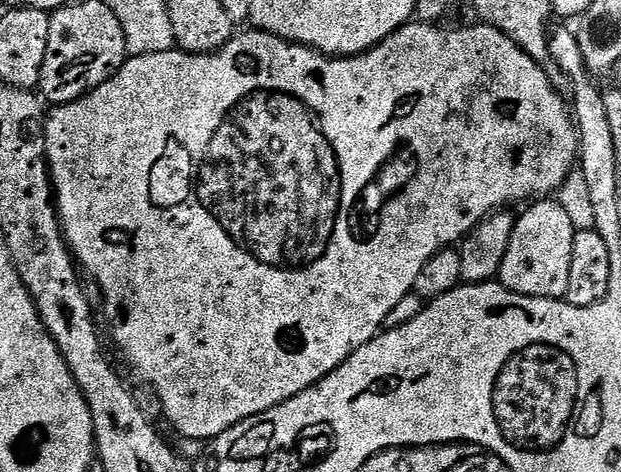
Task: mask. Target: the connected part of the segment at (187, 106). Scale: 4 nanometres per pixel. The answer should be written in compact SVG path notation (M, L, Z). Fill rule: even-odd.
M414 20L414 21L411 21L411 22L410 22L410 23L409 23L409 24L407 24L407 25L405 25L405 26L402 26L402 27L400 27L400 29L399 29L399 30L398 30L398 31L397 31L397 32L396 32L396 33L394 33L394 34L390 34L390 35L388 35L388 36L387 36L387 37L386 37L386 38L385 38L385 39L384 39L384 41L382 41L382 43L381 43L381 44L380 44L380 45L378 45L378 46L373 46L373 47L372 47L372 48L371 48L371 49L370 49L370 50L365 50L365 52L363 52L363 53L362 53L362 54L354 54L354 55L352 55L352 56L351 56L351 58L340 58L340 57L337 57L337 56L330 56L330 57L327 57L327 55L325 55L325 54L320 54L320 53L318 53L318 51L317 51L317 50L315 50L315 49L313 49L313 48L311 48L311 47L309 47L309 46L300 46L300 45L297 45L297 44L295 44L295 43L292 43L292 42L284 42L284 41L282 41L282 39L281 39L281 38L278 38L278 37L277 37L277 36L276 36L276 35L275 35L275 34L263 34L263 33L262 33L262 31L261 31L261 30L256 30L256 29L253 29L253 28L250 28L250 29L247 29L247 30L248 30L248 32L247 32L247 34L242 34L242 33L239 33L239 34L238 34L238 35L237 35L237 36L235 36L235 37L233 37L233 38L231 38L231 40L230 40L230 43L229 43L229 44L228 44L228 45L226 45L226 46L223 46L223 47L222 47L222 49L221 49L221 50L216 50L216 51L214 51L214 53L213 53L213 54L188 54L188 53L185 53L185 52L183 52L183 51L182 51L182 50L181 50L181 49L178 49L178 48L175 48L175 49L173 49L173 50L169 50L169 51L168 51L168 52L156 52L156 53L155 53L155 54L139 54L139 55L137 55L137 56L130 56L130 57L127 57L127 59L126 59L126 63L125 63L125 64L123 64L123 66L122 66L122 67L121 67L121 68L120 68L120 69L118 69L118 71L117 71L117 72L116 72L116 73L114 73L114 74L113 74L113 76L112 76L112 77L111 77L111 78L109 78L109 80L107 80L107 81L106 81L106 82L105 82L105 83L104 83L104 84L100 84L100 85L99 85L99 86L98 86L98 87L97 87L97 88L96 88L96 89L95 89L95 90L92 90L92 91L90 91L90 93L89 93L89 94L86 94L86 95L85 95L85 96L83 96L83 98L78 98L78 99L76 99L76 101L75 101L75 102L63 102L63 103L61 103L61 104L58 104L58 105L55 105L55 106L54 106L54 107L53 107L53 109L51 109L51 110L54 110L54 111L52 111L52 112L51 112L51 114L50 114L50 111L49 111L49 114L48 114L48 117L47 117L47 118L46 118L46 119L45 119L45 122L44 122L44 139L45 139L45 141L46 141L46 160L47 160L47 162L48 162L48 163L49 163L49 172L50 172L50 180L51 180L51 181L52 181L52 183L53 183L53 201L54 201L54 202L55 202L55 203L56 203L56 207L57 207L57 214L58 214L58 222L59 222L59 224L60 224L60 226L61 226L61 231L62 231L62 237L63 237L63 238L64 238L64 239L65 239L65 243L66 243L66 245L67 245L67 247L68 247L68 249L69 249L69 252L70 252L70 254L71 254L71 255L72 255L72 258L73 258L73 261L74 261L74 262L75 262L75 263L78 263L78 264L80 264L80 266L81 266L81 262L82 262L82 266L83 266L83 268L84 268L84 269L86 269L86 270L87 270L87 272L88 272L88 273L90 273L90 274L91 274L91 276L92 276L92 277L94 277L94 282L95 282L95 284L96 284L96 285L98 285L98 286L99 286L99 288L100 288L100 289L102 289L102 302L103 302L103 304L104 304L104 305L106 305L106 322L107 322L107 324L108 324L108 325L110 325L110 334L111 334L111 336L112 336L112 337L114 337L114 342L115 342L115 344L116 344L116 345L118 345L118 350L119 350L119 352L120 352L120 353L122 353L122 354L123 354L123 356L124 356L124 357L126 357L126 362L127 362L127 364L128 364L128 365L130 365L130 366L131 366L131 368L132 368L132 369L134 369L134 370L135 370L135 372L136 372L136 373L138 373L138 374L139 374L139 376L140 376L140 377L142 377L142 378L143 378L143 380L144 380L144 381L146 381L146 382L147 382L147 384L148 384L148 385L150 385L150 386L151 386L151 388L152 388L152 389L154 389L154 390L155 390L155 392L156 392L156 393L158 393L158 402L159 402L159 404L160 404L160 405L162 405L162 414L163 414L163 416L164 416L164 417L166 417L166 418L167 418L167 420L168 420L168 421L170 421L170 422L171 422L171 424L172 424L172 425L174 425L174 430L175 430L175 432L176 432L176 433L178 433L178 434L183 434L183 436L184 436L184 437L186 437L186 438L206 438L206 439L205 439L205 440L213 440L213 439L215 439L215 438L218 438L218 437L219 437L219 436L221 436L221 435L222 435L222 433L224 433L224 432L225 432L225 430L227 430L227 429L228 429L228 428L232 428L232 427L233 427L233 426L235 426L235 424L237 424L237 422L242 422L242 421L244 421L244 420L245 420L245 419L246 419L246 418L251 418L251 417L252 417L252 416L256 416L256 415L257 415L257 414L262 414L262 413L263 413L263 412L264 412L264 411L265 411L265 410L267 410L267 409L268 409L268 408L272 408L272 407L273 407L273 406L278 406L278 405L279 405L279 404L281 404L281 403L282 403L282 402L287 402L287 401L288 401L288 400L289 400L289 398L291 398L291 397L292 397L292 396L296 396L296 395L297 395L297 394L299 394L299 393L300 393L300 392L304 392L304 391L305 391L305 390L306 390L306 389L308 389L308 388L309 388L309 387L310 387L310 386L314 386L314 385L315 385L315 384L316 384L316 383L317 383L317 382L319 382L319 380L321 380L321 379L322 379L322 378L326 378L326 377L328 377L328 376L329 376L329 375L330 375L330 373L331 373L331 372L333 372L333 371L334 371L334 370L335 370L335 369L336 369L336 367L338 367L338 366L339 366L339 365L340 365L340 364L341 364L341 362L345 362L345 361L346 361L346 359L348 359L348 358L351 358L351 357L352 357L352 355L353 355L353 354L354 354L354 353L356 353L356 352L357 352L357 351L358 351L358 349L359 349L359 348L360 348L360 347L362 347L362 346L363 346L363 345L364 345L364 344L368 344L368 343L369 343L369 342L370 342L370 341L372 341L372 339L373 339L373 338L376 338L376 337L378 337L378 335L379 335L379 333L380 333L380 331L381 331L381 330L382 330L382 329L383 329L383 326L382 326L382 321L384 321L384 320L385 320L385 318L386 318L386 317L388 317L388 316L389 316L389 314L390 314L390 313L392 313L392 312L393 312L393 310L394 310L394 309L396 309L396 308L397 308L397 306L398 306L398 305L400 305L400 304L401 304L401 302L402 302L402 301L404 301L404 300L405 300L405 298L406 298L406 297L408 297L408 296L409 296L409 294L410 294L410 296L411 296L411 294L412 294L412 291L413 291L413 290L414 290L414 285L415 285L415 284L416 284L416 280L417 280L417 277L418 277L418 276L420 276L420 274L421 274L421 270L422 270L422 269L423 269L423 268L424 268L424 266L425 266L425 265L426 265L426 264L428 264L428 262L429 262L429 261L430 261L430 260L432 260L432 258L433 258L433 256L434 256L434 254L437 254L437 252L438 252L438 251L439 251L439 250L445 250L445 249L447 249L447 248L450 248L450 247L453 247L453 246L454 246L454 245L455 245L455 244L458 244L458 243L461 243L461 241L462 241L462 239L463 239L463 238L465 238L465 237L466 237L466 235L467 235L467 234L469 234L469 233L470 233L470 231L471 231L471 230L473 230L473 229L474 229L474 227L475 227L475 226L477 226L477 225L478 225L478 223L480 223L480 222L483 222L483 220L485 220L485 218L489 218L489 217L490 217L490 215L491 215L491 214L493 214L493 213L495 213L495 212L498 212L498 211L501 211L501 210L502 210L502 209L503 209L503 208L506 208L506 207L509 207L509 206L506 206L506 205L508 205L508 204L509 204L509 202L522 202L522 201L523 201L523 202L522 202L522 203L525 203L525 202L526 202L526 201L527 201L527 200L530 200L530 199L534 199L534 200L538 200L538 199L541 199L541 198L542 198L542 197L543 197L543 196L550 196L550 195L553 195L553 194L554 194L554 193L555 193L555 191L557 191L557 190L558 190L558 189L559 189L559 187L560 187L560 186L561 186L561 184L562 184L562 182L563 182L563 181L565 181L565 179L566 179L566 176L567 176L567 174L569 174L569 173L570 173L570 171L571 171L571 170L572 170L572 165L573 165L573 164L574 164L574 163L575 163L575 160L576 160L576 155L577 155L577 154L578 154L578 153L579 153L579 136L578 136L578 134L577 134L577 133L576 133L576 130L575 130L575 127L574 127L574 126L573 126L573 125L572 125L572 114L571 114L571 111L570 111L570 110L569 110L569 109L568 109L568 108L567 108L567 105L566 105L566 108L565 108L565 106L564 106L564 105L563 105L563 104L562 104L562 100L561 100L561 98L560 98L560 97L559 97L559 96L558 96L558 95L557 95L557 94L556 94L556 93L555 93L555 92L554 92L554 91L553 91L553 90L552 90L552 89L551 89L551 88L550 88L550 82L549 82L549 80L548 80L548 79L546 79L546 74L545 74L545 72L544 72L544 71L542 71L542 70L541 70L541 68L540 68L540 67L538 67L538 66L537 66L537 64L536 64L536 63L534 63L534 62L533 62L533 60L532 60L532 59L534 59L534 58L533 58L533 57L531 57L531 55L530 55L530 54L529 54L529 53L527 53L527 52L526 52L526 51L524 51L524 50L523 50L523 48L521 48L521 47L520 47L520 46L518 46L518 45L517 45L517 43L515 43L515 42L514 42L514 41L513 41L513 40L512 40L512 39L510 39L510 38L509 38L509 37L508 37L508 36L507 36L507 35L506 35L506 34L503 34L503 33L502 33L502 32L501 32L501 31L500 31L500 30L498 30L498 29L497 29L497 28L496 28L496 27L494 27L494 26L491 26L491 25L489 25L489 24L477 24L477 25L478 25L478 26L462 26L462 27L460 27L460 28L459 28L459 30L450 30L450 31L446 31L446 30L441 30L441 28L440 28L440 27L441 27L441 25L438 25L438 24L427 24L427 23L425 23L425 22L423 22L423 21L421 21L421 20ZM234 202L250 202L250 206L238 206L238 210L234 210Z

